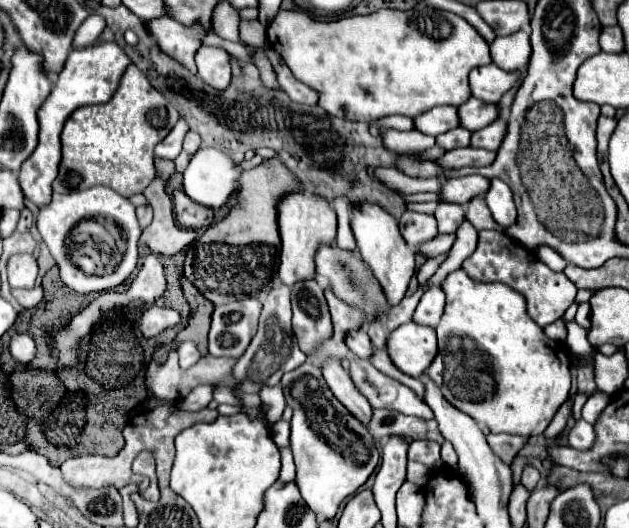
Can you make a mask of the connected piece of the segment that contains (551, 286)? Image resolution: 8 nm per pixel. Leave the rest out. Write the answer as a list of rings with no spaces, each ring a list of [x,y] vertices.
[[[481,230],[477,250],[463,262],[463,270],[477,282],[503,282],[521,292],[527,298],[529,316],[543,328],[559,320],[565,314],[565,310],[573,304],[577,294],[577,288],[563,272],[553,272],[531,250],[519,246],[503,232]]]

